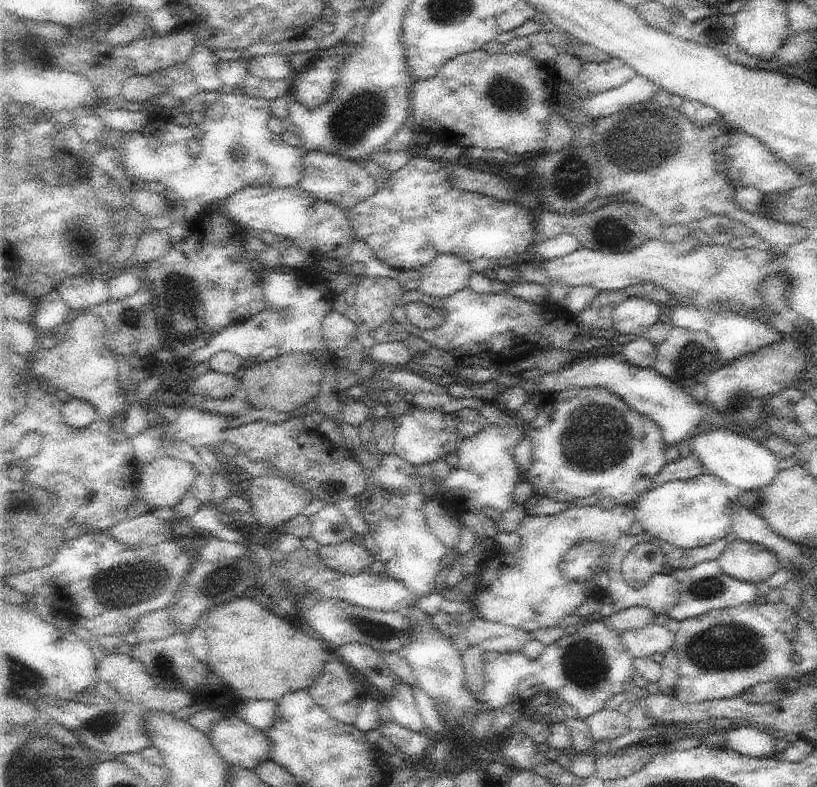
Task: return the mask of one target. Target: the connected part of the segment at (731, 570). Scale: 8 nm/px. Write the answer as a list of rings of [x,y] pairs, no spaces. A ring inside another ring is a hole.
[[[740,538],[731,542],[717,559],[728,576],[755,585],[767,582],[782,568],[778,557],[765,546]]]

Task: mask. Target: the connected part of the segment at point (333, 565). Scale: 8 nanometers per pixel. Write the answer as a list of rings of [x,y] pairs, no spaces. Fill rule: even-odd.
[[[352,541],[321,546],[317,553],[329,569],[345,575],[363,573],[375,560],[364,544]]]

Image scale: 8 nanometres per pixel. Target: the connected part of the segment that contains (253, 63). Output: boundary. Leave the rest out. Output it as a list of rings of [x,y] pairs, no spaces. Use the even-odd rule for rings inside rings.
[[[280,54],[256,55],[247,60],[247,69],[250,74],[266,80],[287,80],[292,82],[294,72],[288,56]]]

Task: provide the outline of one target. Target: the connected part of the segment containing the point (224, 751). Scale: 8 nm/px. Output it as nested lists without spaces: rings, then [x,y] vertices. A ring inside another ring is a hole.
[[[237,714],[222,717],[209,728],[207,734],[230,767],[256,770],[262,761],[271,758],[272,743],[266,732],[254,728]]]

